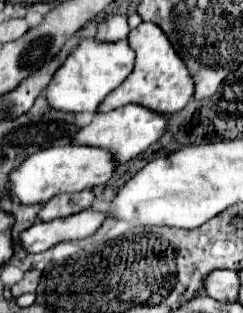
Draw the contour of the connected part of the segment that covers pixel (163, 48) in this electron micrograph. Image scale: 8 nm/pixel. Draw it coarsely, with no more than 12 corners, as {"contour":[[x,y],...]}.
{"contour":[[140,23],[136,67],[100,111],[140,103],[164,115],[194,97],[194,79],[162,29]]}

